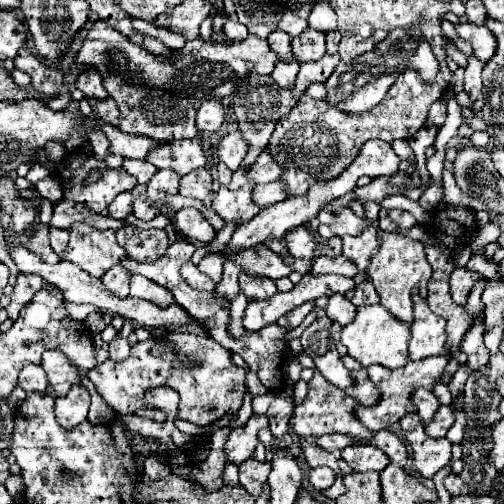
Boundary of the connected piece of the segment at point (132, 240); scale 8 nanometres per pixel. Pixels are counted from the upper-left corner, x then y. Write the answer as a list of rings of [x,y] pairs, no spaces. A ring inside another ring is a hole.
[[[124,226],[116,232],[118,244],[122,244],[128,256],[136,262],[156,262],[166,252],[168,234],[164,230],[140,230],[136,226]]]

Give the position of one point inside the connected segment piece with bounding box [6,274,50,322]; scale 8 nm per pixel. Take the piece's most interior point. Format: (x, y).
(27, 285)

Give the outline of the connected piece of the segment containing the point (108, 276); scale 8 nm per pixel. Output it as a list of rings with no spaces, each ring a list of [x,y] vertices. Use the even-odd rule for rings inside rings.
[[[116,264],[116,266],[112,266],[112,268],[104,274],[102,282],[104,282],[104,286],[106,286],[108,290],[112,290],[116,296],[126,298],[126,296],[130,294],[128,276],[132,276],[132,274],[130,274],[122,264]]]

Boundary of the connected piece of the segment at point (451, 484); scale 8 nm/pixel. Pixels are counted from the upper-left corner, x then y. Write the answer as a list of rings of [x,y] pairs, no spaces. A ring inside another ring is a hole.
[[[448,474],[448,476],[444,478],[444,486],[446,486],[446,490],[448,490],[452,496],[460,496],[460,494],[470,494],[470,492],[472,492],[472,490],[460,480],[458,474]]]

